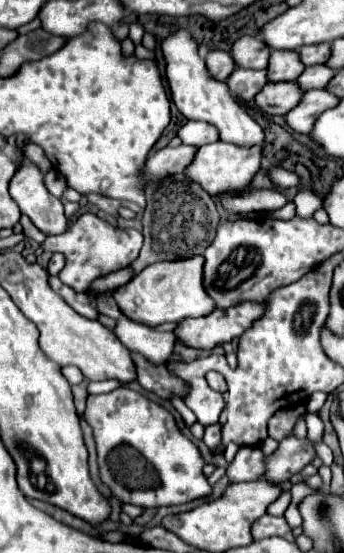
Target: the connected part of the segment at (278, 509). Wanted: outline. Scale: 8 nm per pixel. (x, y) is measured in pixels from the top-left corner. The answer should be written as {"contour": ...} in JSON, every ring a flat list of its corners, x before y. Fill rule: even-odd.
{"contour":[[283,492,271,506,269,506,269,514,275,514,275,516,283,516,287,506,291,504,291,492]]}

